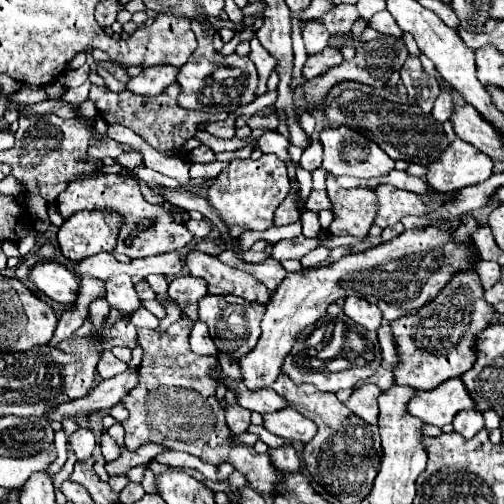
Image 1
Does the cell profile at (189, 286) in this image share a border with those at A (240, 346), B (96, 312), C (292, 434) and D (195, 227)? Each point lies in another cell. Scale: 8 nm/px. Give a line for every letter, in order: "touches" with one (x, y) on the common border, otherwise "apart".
A: touches (197, 306)
B: apart
C: apart
D: apart

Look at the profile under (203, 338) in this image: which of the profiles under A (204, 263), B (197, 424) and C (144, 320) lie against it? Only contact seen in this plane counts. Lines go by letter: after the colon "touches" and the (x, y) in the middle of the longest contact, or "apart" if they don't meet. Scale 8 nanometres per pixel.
A: apart
B: touches (192, 350)
C: apart

